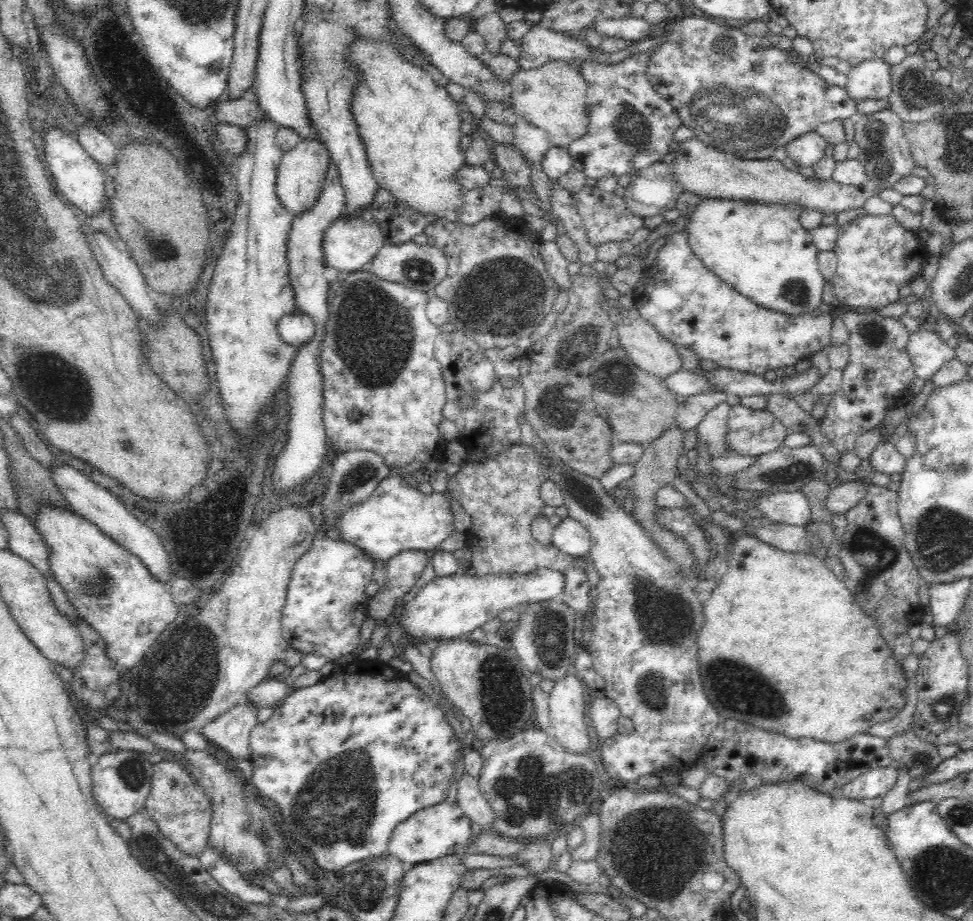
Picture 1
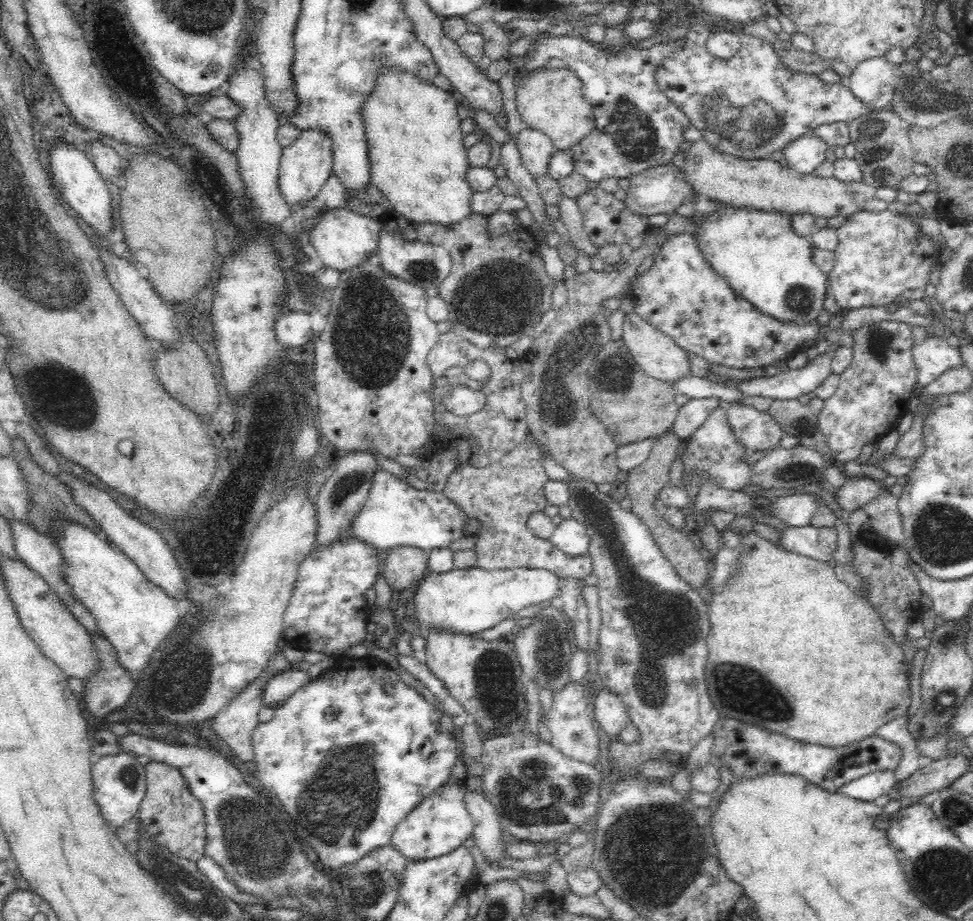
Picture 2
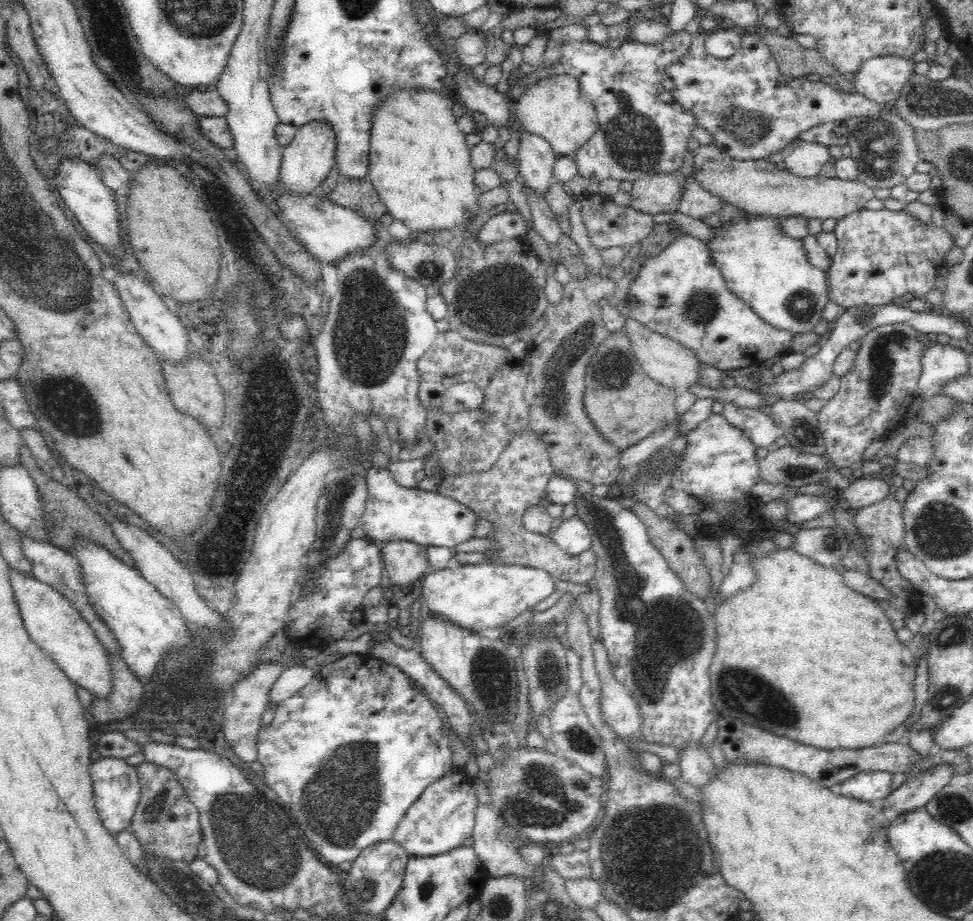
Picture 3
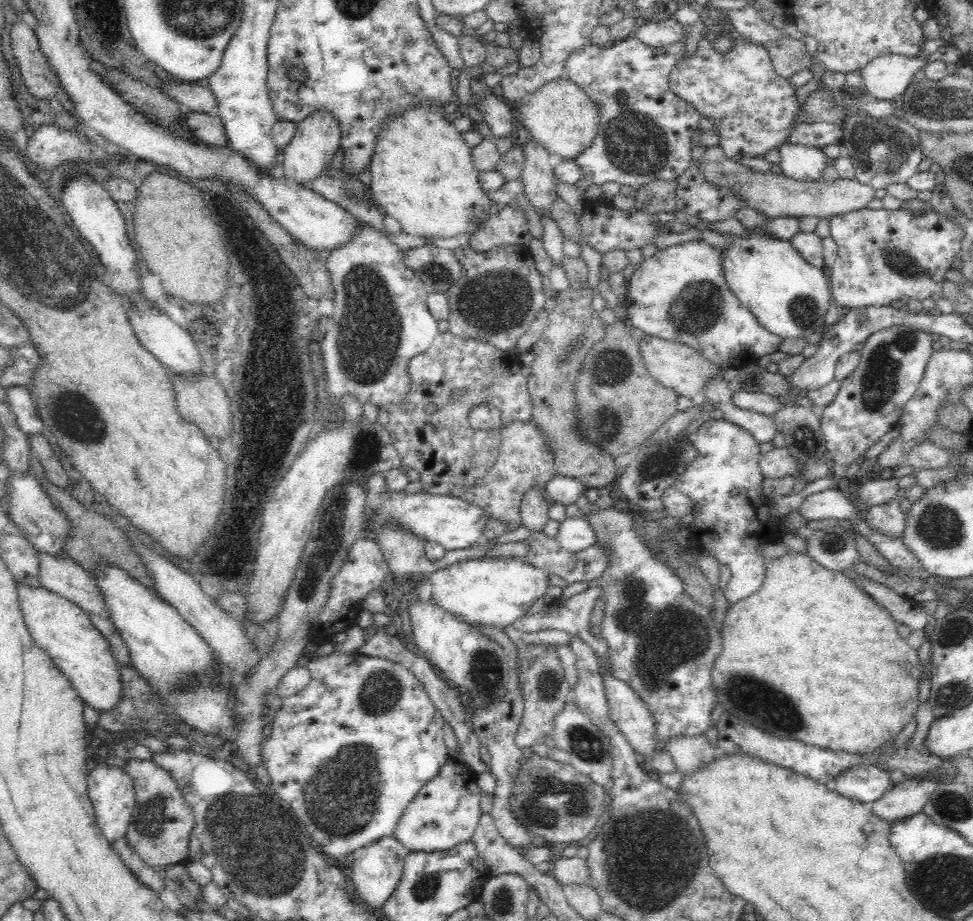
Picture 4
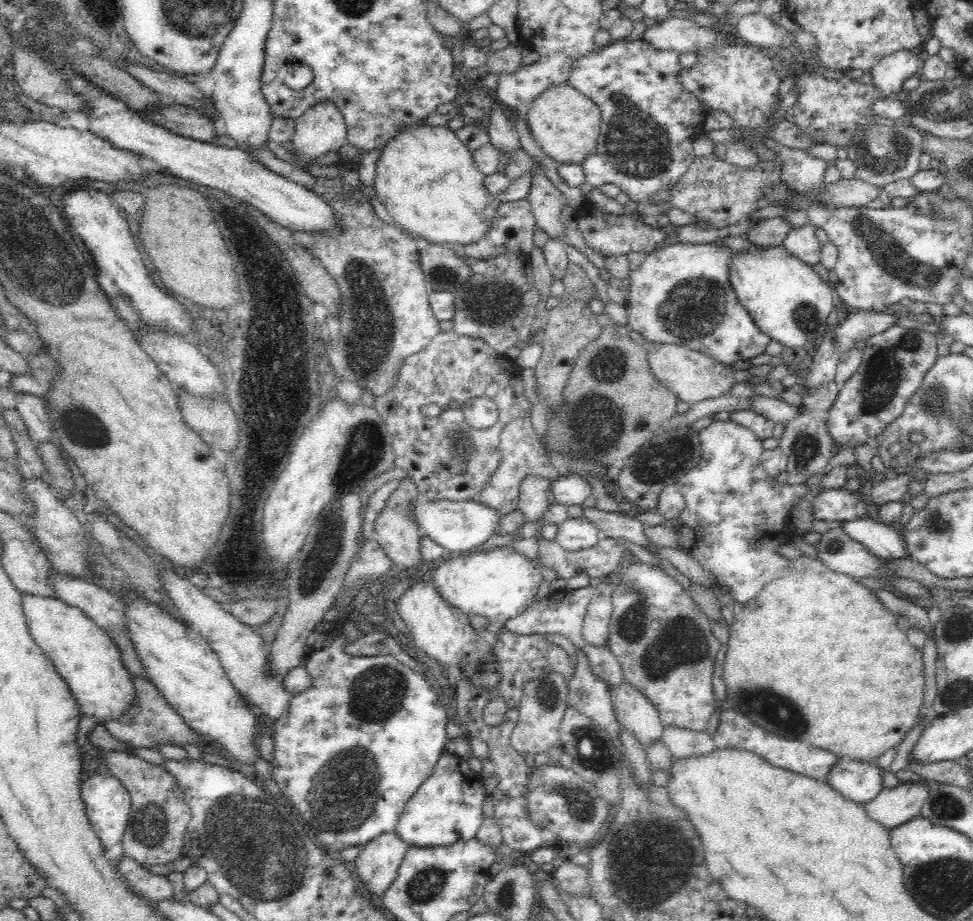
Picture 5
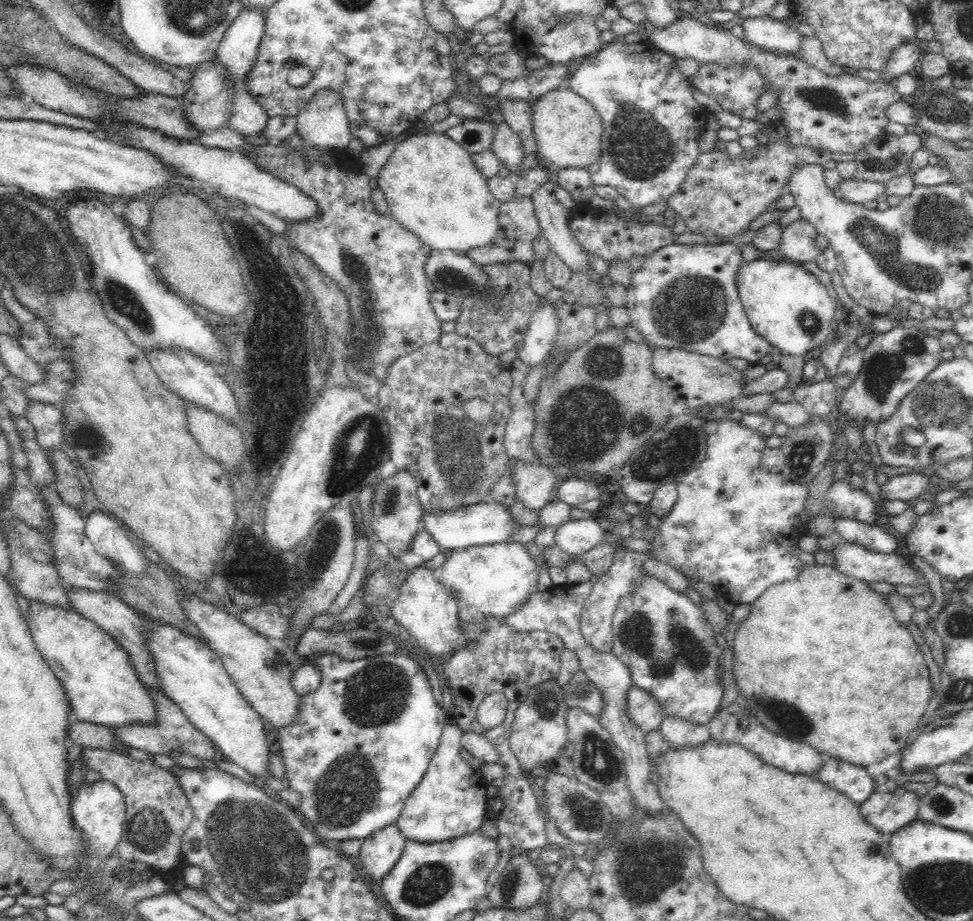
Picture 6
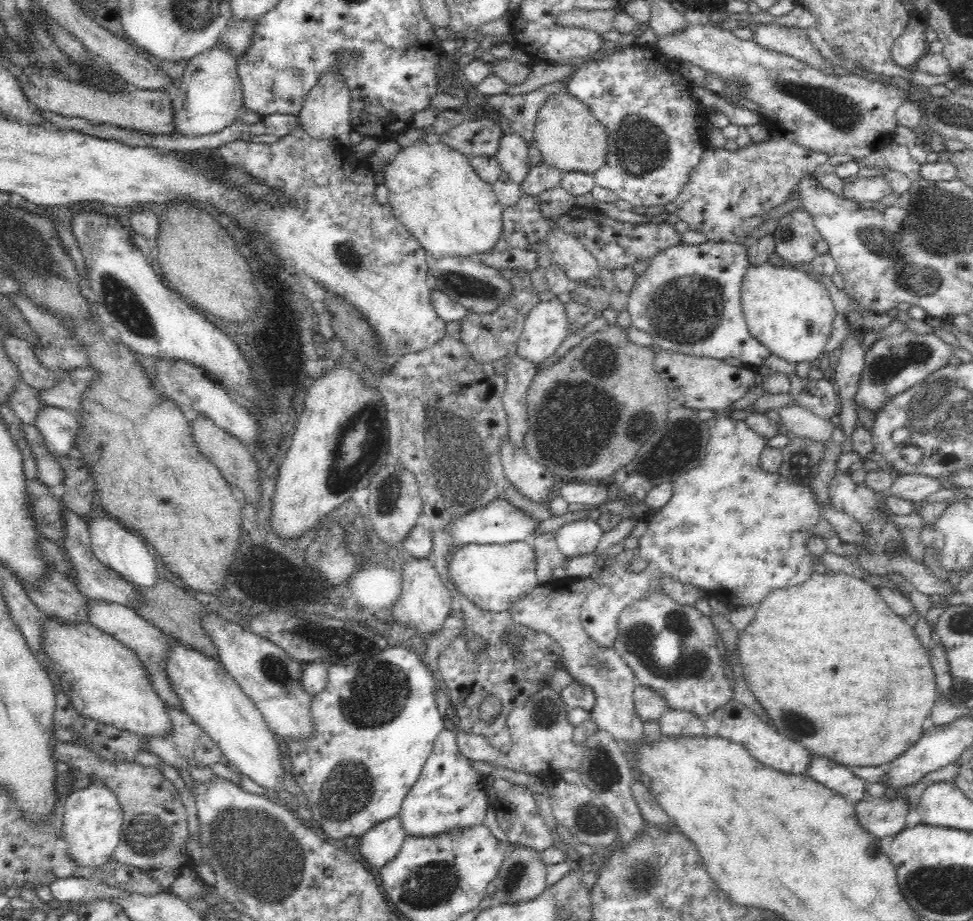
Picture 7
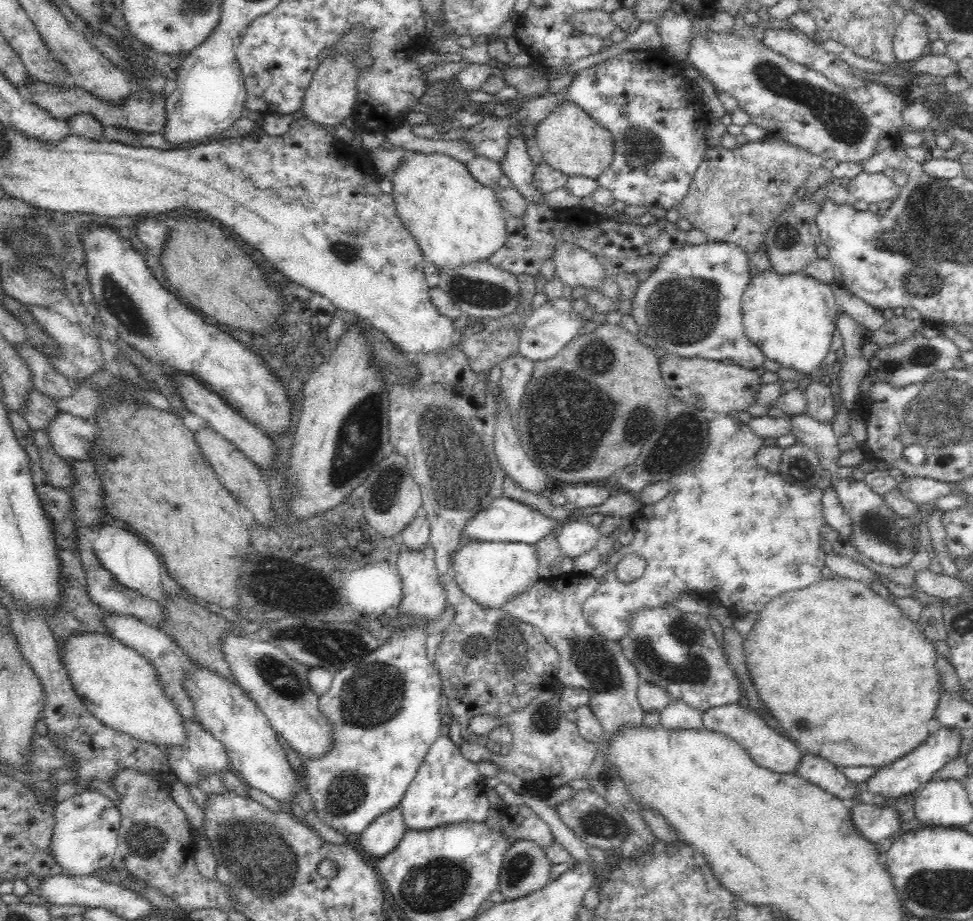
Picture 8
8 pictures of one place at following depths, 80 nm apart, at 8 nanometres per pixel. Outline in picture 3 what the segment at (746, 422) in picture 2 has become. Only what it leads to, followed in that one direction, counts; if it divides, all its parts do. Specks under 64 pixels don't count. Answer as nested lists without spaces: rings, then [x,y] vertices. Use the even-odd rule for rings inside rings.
[[[714,398],[723,406],[722,416],[736,428],[742,430],[757,448],[774,447],[776,438],[783,435],[783,430],[773,421],[767,411],[748,407],[736,407],[731,402]]]

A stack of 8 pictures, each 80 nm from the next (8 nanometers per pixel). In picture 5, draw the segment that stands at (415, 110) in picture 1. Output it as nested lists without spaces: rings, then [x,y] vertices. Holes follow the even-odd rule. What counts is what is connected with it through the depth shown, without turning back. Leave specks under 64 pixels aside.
[[[420,122],[400,129],[384,145],[378,160],[373,182],[376,196],[384,202],[394,223],[410,236],[436,245],[460,244],[466,246],[483,239],[494,224],[498,199],[485,187],[484,174],[477,168],[472,152],[447,126],[422,126]]]

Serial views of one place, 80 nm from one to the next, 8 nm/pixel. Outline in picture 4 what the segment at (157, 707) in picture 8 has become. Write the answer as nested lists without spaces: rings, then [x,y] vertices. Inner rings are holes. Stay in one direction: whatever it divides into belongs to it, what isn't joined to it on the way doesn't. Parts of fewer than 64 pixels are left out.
[[[18,586],[18,597],[32,639],[72,683],[83,703],[99,714],[116,708],[124,692],[120,665],[108,640],[92,625],[89,616],[70,600],[43,587]]]

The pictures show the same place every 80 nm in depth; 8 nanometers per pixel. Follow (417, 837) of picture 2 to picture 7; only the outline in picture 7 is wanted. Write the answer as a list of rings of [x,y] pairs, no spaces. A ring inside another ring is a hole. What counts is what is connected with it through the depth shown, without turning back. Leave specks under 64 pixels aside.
[[[444,729],[437,736],[432,752],[422,770],[404,796],[399,817],[407,834],[430,836],[438,832],[466,826],[478,826],[484,822],[490,806],[485,789],[486,776],[482,775],[460,752],[456,731]]]

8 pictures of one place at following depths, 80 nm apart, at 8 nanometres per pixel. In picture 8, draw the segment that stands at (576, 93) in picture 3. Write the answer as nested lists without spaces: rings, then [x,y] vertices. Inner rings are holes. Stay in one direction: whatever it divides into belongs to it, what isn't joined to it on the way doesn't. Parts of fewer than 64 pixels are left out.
[[[566,100],[546,120],[535,127],[536,143],[544,155],[544,163],[567,177],[583,176],[594,179],[612,166],[614,140],[612,134],[599,126],[582,108]]]

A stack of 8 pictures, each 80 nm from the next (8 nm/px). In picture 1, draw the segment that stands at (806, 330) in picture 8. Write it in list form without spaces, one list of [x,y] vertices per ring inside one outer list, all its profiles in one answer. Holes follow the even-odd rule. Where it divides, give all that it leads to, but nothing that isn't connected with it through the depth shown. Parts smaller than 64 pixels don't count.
[[[705,197],[690,214],[690,224],[684,232],[692,252],[726,284],[760,307],[796,316],[814,312],[822,304],[822,291],[827,282],[816,262],[819,250],[812,234],[800,226],[802,212],[796,203],[766,205]]]

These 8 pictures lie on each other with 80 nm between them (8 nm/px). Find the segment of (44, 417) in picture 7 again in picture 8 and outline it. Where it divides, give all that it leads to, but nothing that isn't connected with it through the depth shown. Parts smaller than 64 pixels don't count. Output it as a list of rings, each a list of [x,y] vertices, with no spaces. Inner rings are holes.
[[[64,411],[58,413],[47,426],[54,450],[68,461],[91,458],[94,441],[99,428],[92,420],[84,420]]]

